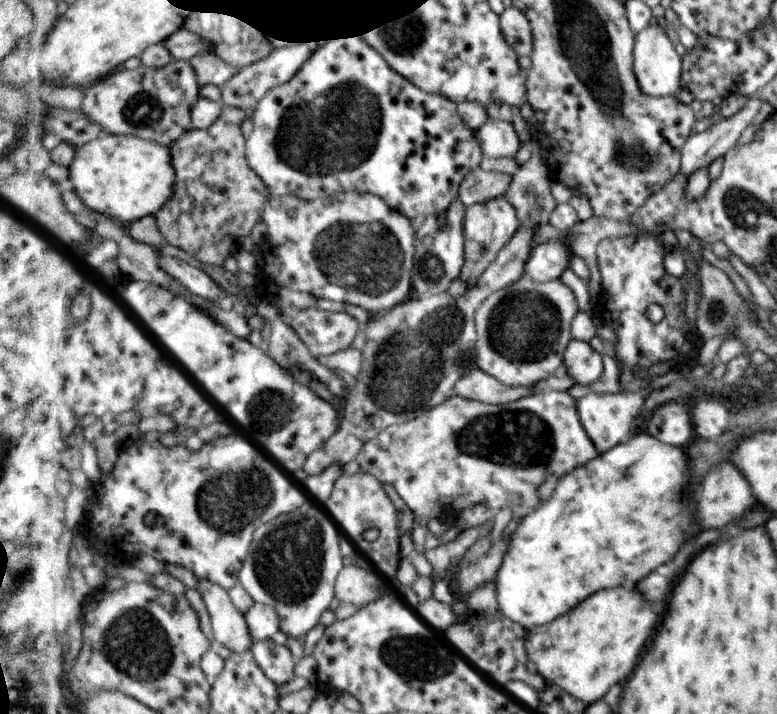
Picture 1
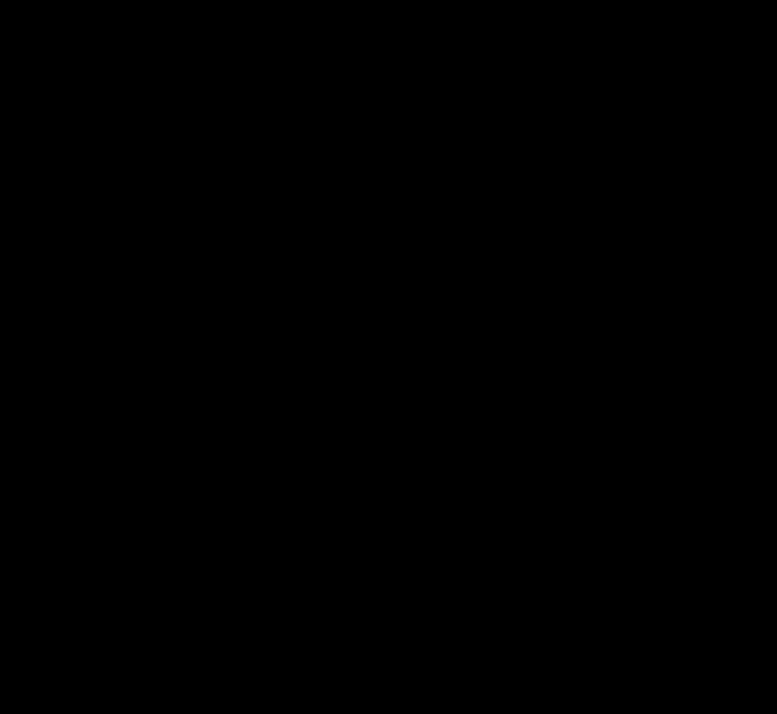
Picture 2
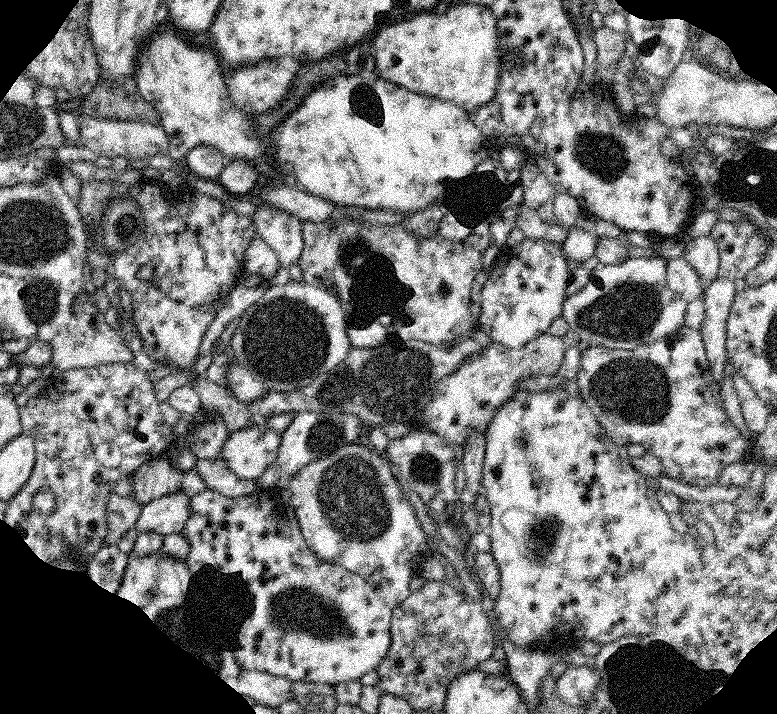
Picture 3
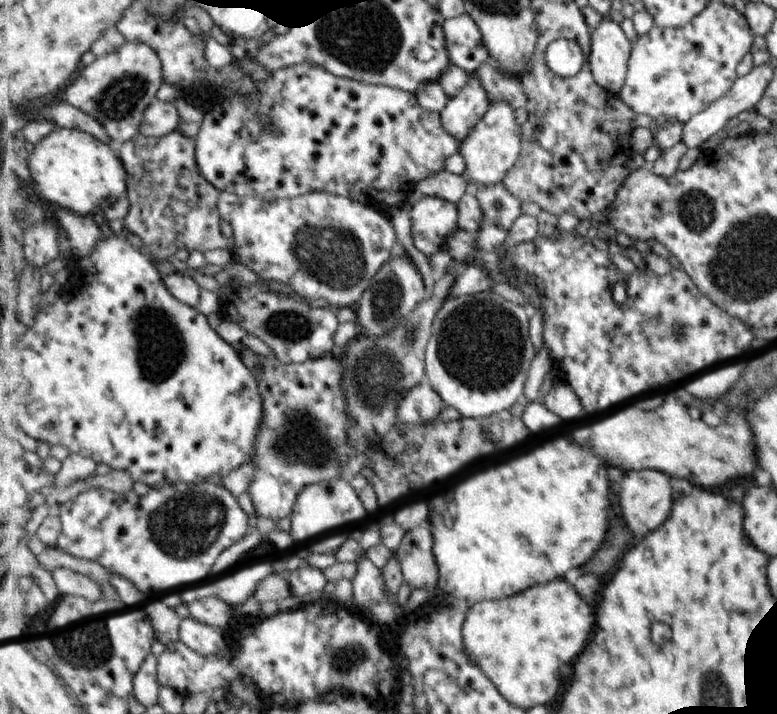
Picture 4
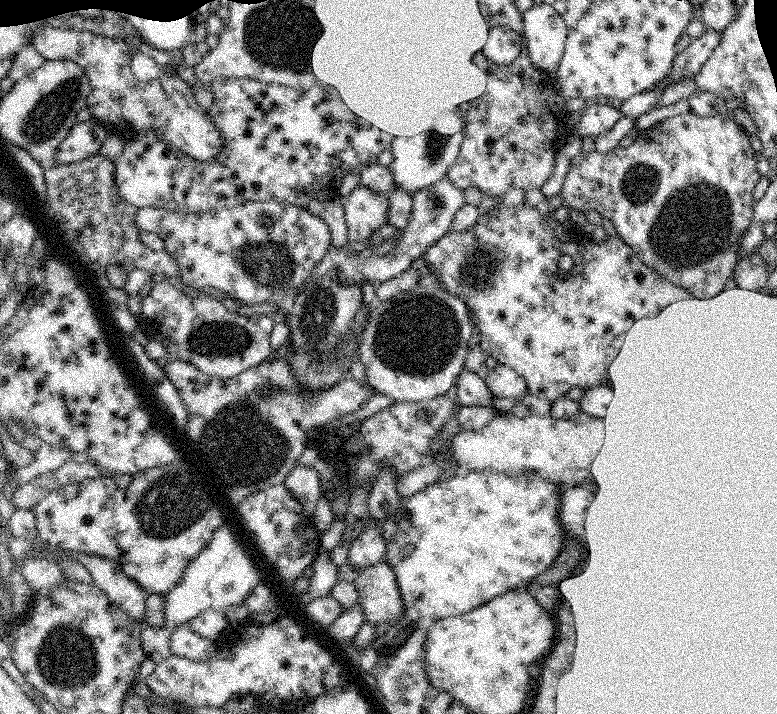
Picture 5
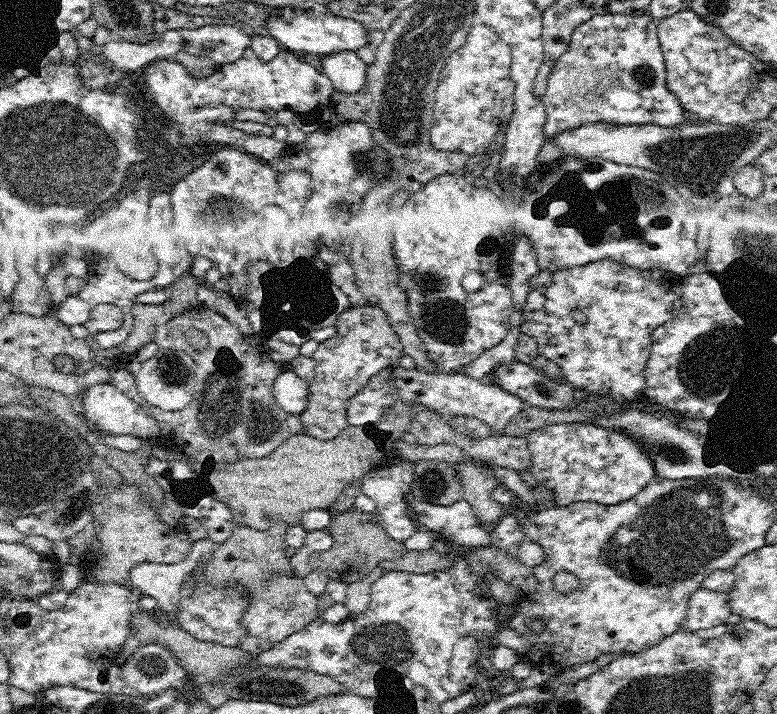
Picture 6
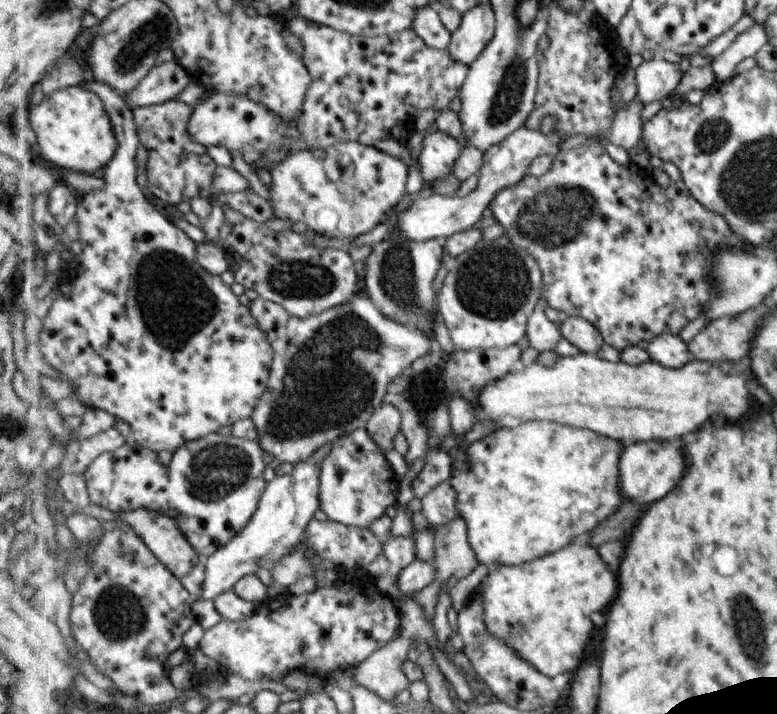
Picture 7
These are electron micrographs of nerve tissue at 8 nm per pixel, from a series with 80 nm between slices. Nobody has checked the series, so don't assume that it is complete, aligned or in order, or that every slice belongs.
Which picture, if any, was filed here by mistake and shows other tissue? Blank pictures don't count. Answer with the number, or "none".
6

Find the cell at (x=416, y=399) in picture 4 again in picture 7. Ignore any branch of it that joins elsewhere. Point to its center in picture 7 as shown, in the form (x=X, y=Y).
(x=330, y=373)

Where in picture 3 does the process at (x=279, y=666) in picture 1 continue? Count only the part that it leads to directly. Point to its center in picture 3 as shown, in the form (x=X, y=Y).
(x=700, y=252)

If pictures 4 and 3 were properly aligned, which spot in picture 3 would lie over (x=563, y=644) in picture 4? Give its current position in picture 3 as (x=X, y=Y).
(x=427, y=35)

